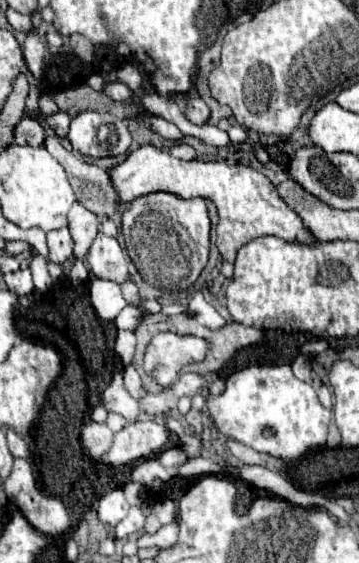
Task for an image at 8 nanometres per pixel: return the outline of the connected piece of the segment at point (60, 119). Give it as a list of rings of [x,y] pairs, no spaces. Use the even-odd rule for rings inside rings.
[[[27,112],[26,116],[31,117],[35,119],[36,117],[39,117],[42,121],[47,123],[59,137],[65,137],[67,135],[67,131],[69,131],[69,123],[71,123],[71,117],[67,117],[65,113],[57,113],[57,115],[51,115],[49,117],[45,117],[39,114],[35,114],[33,112]]]

